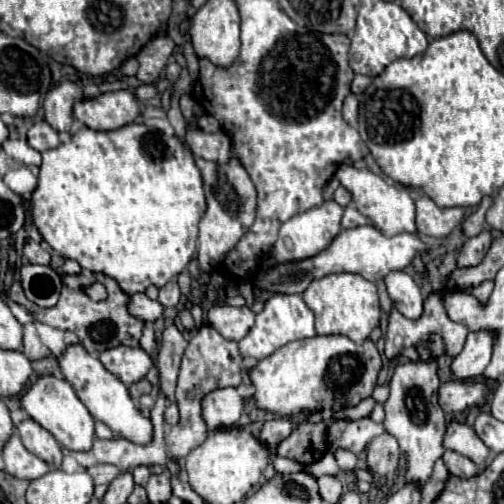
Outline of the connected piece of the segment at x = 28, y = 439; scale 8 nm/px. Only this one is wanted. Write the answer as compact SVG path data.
M25 418L17 426L17 434L23 440L27 450L31 450L35 456L39 456L45 462L51 462L55 468L59 468L61 458L63 458L61 446L57 444L57 440L43 426L39 426L33 418Z

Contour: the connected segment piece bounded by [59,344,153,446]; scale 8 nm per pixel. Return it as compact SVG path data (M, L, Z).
M81 344L69 346L65 350L65 354L61 354L59 368L61 368L65 380L71 382L71 386L75 386L75 392L79 394L79 398L83 398L83 404L87 406L87 410L91 412L91 416L95 420L107 424L117 436L127 438L129 442L135 442L135 444L141 444L141 446L151 442L151 438L153 438L151 418L145 416L135 406L127 386L115 374L111 374L97 358L93 358L87 350L83 350Z

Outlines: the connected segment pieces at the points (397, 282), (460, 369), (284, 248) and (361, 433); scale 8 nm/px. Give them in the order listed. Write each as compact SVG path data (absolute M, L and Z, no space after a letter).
M391 272L385 276L387 292L395 308L411 320L417 320L423 314L423 296L415 280L405 272Z
M469 332L465 348L451 362L451 372L457 380L473 380L483 374L491 360L495 336L491 332Z
M325 200L323 204L319 204L311 210L305 210L301 214L297 214L295 218L287 220L281 226L279 238L271 248L271 260L273 262L291 262L291 260L301 260L301 258L319 254L339 234L341 218L343 218L343 208L335 200Z
M361 418L357 422L339 420L329 428L329 452L335 448L345 448L351 452L361 452L367 442L373 440L379 426L379 435L385 432L383 424L373 422L371 418Z

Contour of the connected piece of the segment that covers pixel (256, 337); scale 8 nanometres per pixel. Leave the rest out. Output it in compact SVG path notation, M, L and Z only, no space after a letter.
M275 294L265 302L263 312L257 314L255 326L249 330L249 334L239 342L239 352L243 358L265 358L273 354L279 346L293 342L293 340L303 340L303 338L313 338L315 328L313 328L313 314L303 302L299 294Z

